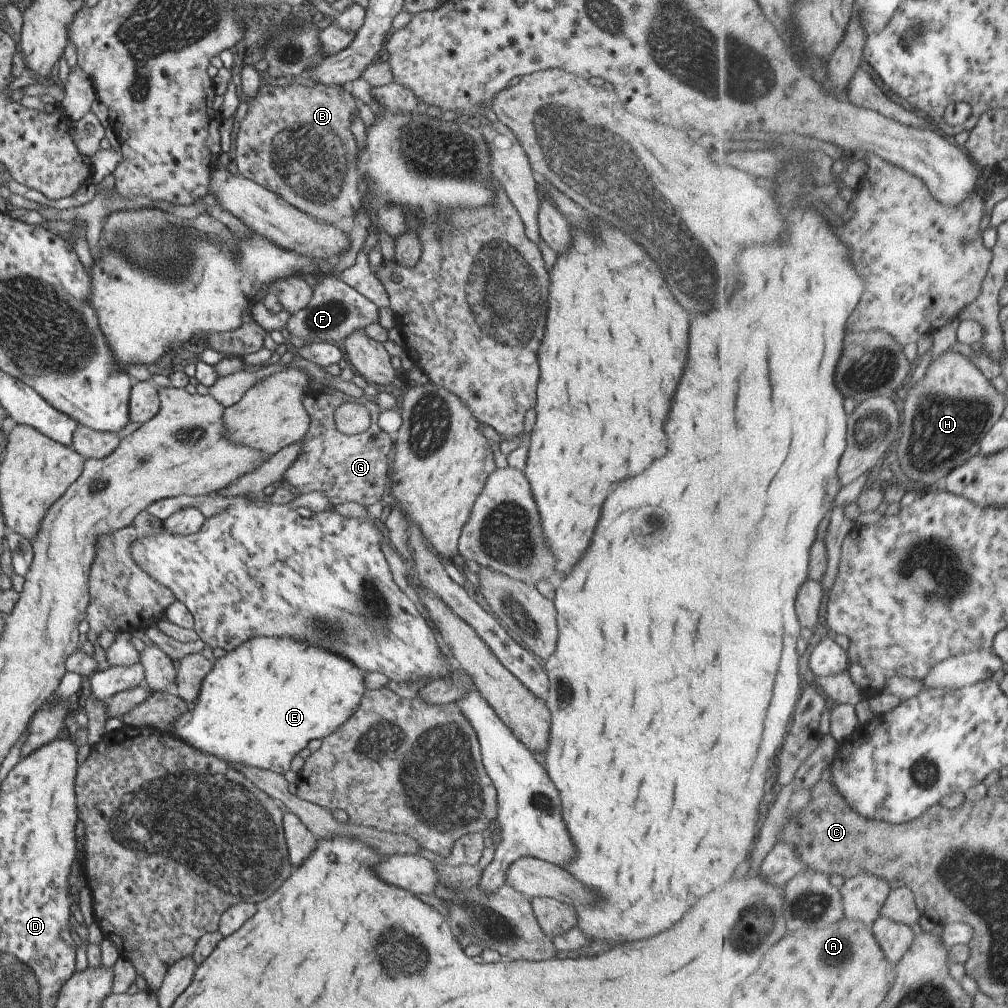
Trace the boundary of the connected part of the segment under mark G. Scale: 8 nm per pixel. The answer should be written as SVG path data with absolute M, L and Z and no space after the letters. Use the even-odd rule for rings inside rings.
M331 391L329 394L321 392L315 396L305 395L302 398L302 405L309 417L308 432L311 432L317 442L317 448L321 450L319 456L307 456L307 440L309 433L305 433L300 440L300 451L296 454L294 462L282 474L281 480L285 480L289 486L293 486L299 495L307 493L322 493L333 507L341 503L357 503L367 507L375 502L387 501L383 494L385 482L389 478L389 458L393 450L393 442L390 435L381 431L377 425L377 418L381 409L375 401L366 395L359 398L350 397L341 391ZM344 402L353 402L366 406L370 412L370 425L365 432L356 435L344 435L334 427L334 410ZM337 458L337 460L327 460Z

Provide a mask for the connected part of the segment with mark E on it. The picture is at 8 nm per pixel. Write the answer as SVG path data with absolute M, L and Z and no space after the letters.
M255 637L242 642L233 650L227 651L224 656L217 659L211 670L202 680L197 700L191 705L187 712L176 718L174 728L169 732L173 737L181 739L184 743L207 755L216 756L225 764L232 766L233 763L245 765L246 767L257 767L263 770L270 770L277 774L283 774L290 770L291 759L298 752L305 748L309 740L313 738L325 738L349 718L353 711L359 706L360 700L366 691L363 685L362 670L355 666L348 658L337 654L335 651L324 649L317 645L308 645L305 641L295 640L293 637Z

